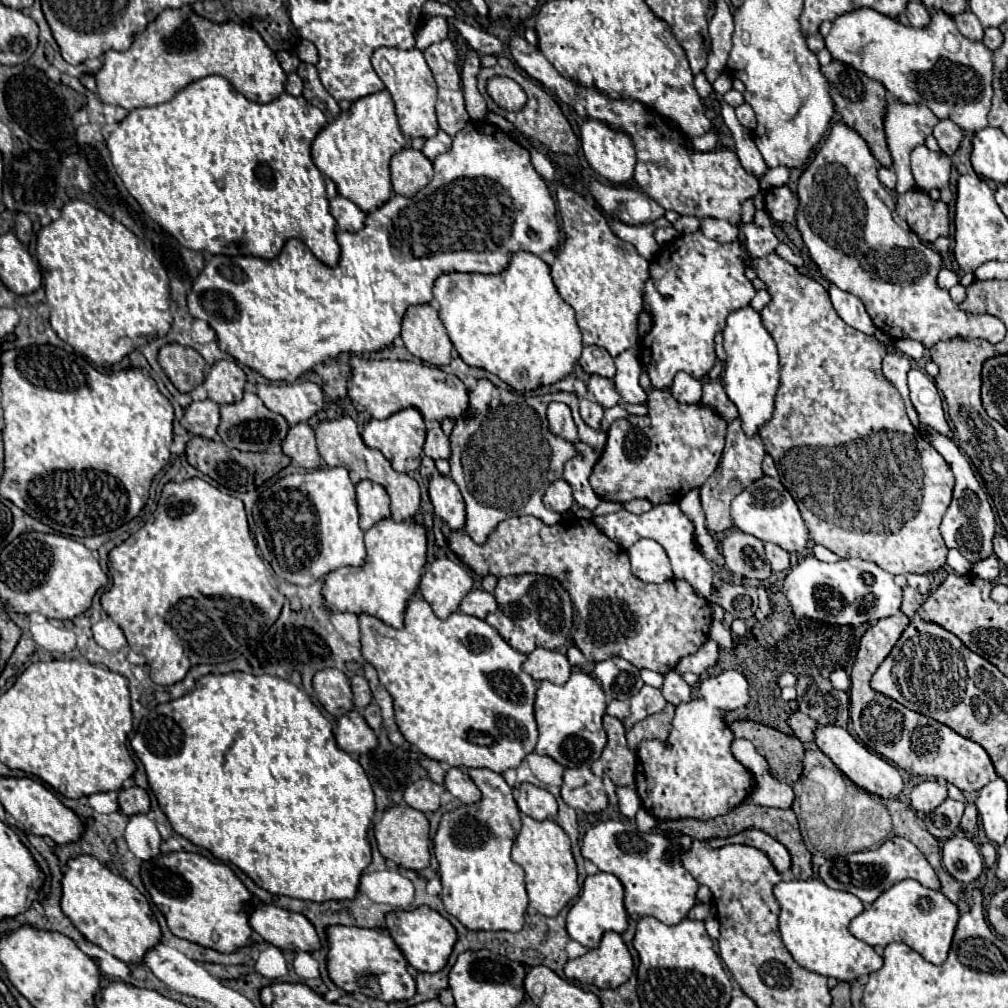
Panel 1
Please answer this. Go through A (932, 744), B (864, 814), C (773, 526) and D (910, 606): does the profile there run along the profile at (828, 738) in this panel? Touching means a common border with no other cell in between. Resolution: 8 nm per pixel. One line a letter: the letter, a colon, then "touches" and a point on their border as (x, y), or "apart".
A: touches (882, 756)
B: touches (846, 775)
C: apart
D: apart

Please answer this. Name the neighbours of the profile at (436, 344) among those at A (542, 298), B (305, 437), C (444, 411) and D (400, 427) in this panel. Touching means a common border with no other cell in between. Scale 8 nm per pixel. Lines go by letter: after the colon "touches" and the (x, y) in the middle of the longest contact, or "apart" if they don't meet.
A: touches (444, 327)
B: apart
C: touches (428, 363)
D: apart

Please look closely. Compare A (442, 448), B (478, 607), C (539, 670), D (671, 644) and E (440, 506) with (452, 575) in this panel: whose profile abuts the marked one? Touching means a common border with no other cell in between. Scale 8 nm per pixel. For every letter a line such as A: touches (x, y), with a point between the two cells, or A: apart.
A: apart
B: touches (463, 598)
C: apart
D: touches (463, 565)
E: apart

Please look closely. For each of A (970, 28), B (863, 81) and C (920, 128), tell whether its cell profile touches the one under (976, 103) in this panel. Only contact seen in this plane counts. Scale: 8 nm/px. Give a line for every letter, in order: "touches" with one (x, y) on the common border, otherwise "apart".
A: touches (962, 33)
B: touches (864, 74)
C: touches (917, 104)

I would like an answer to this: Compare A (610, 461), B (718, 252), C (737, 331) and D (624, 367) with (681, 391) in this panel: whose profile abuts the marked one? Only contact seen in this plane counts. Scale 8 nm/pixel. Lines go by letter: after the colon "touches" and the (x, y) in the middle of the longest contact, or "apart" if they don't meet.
A: touches (678, 400)
B: touches (684, 372)
C: apart
D: apart

